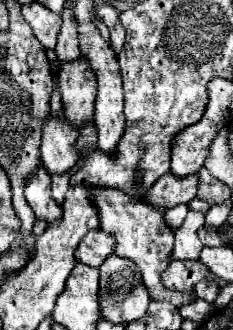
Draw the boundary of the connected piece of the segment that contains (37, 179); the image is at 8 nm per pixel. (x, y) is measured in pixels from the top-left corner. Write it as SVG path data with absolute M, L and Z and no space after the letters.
M42 164L36 168L36 172L32 172L32 176L24 180L24 196L36 218L42 218L46 222L54 222L60 218L62 208L52 200L50 174Z

